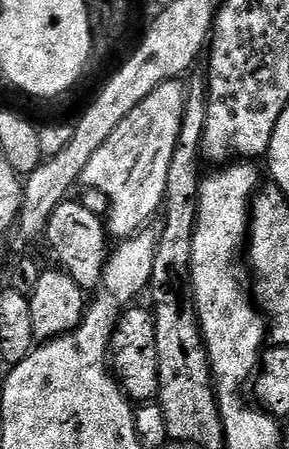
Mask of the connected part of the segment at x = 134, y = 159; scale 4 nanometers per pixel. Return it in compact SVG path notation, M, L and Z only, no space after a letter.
M180 80L164 81L117 127L103 147L91 155L81 175L86 186L109 196L107 229L117 239L133 236L153 212L162 208L167 187L167 171L181 126L181 112L185 110L185 86Z

